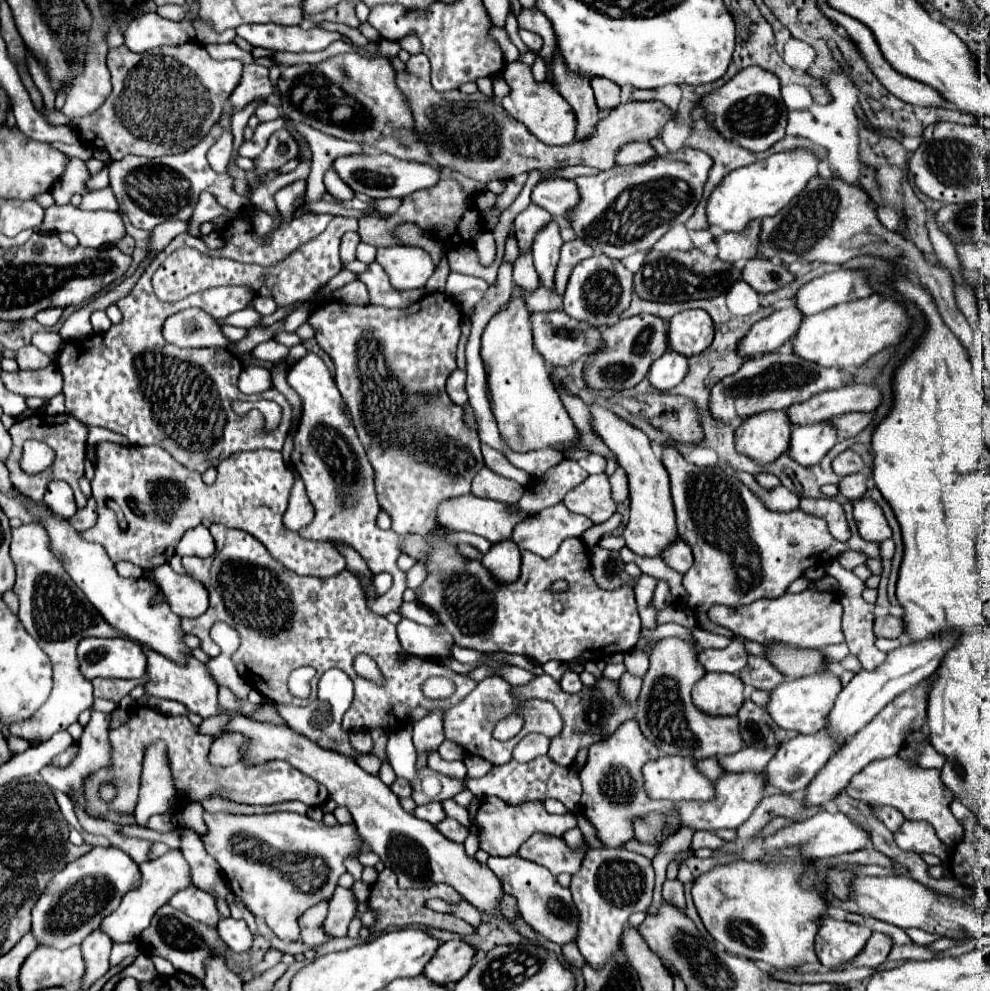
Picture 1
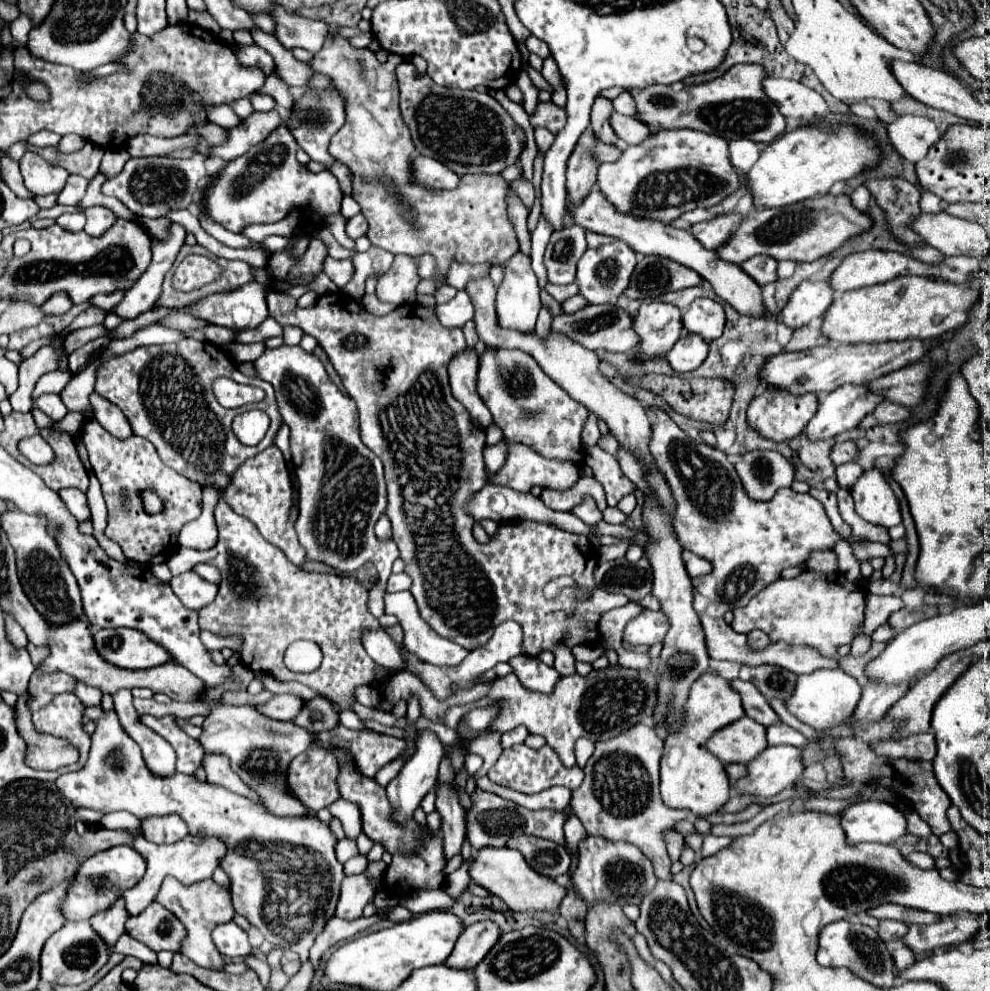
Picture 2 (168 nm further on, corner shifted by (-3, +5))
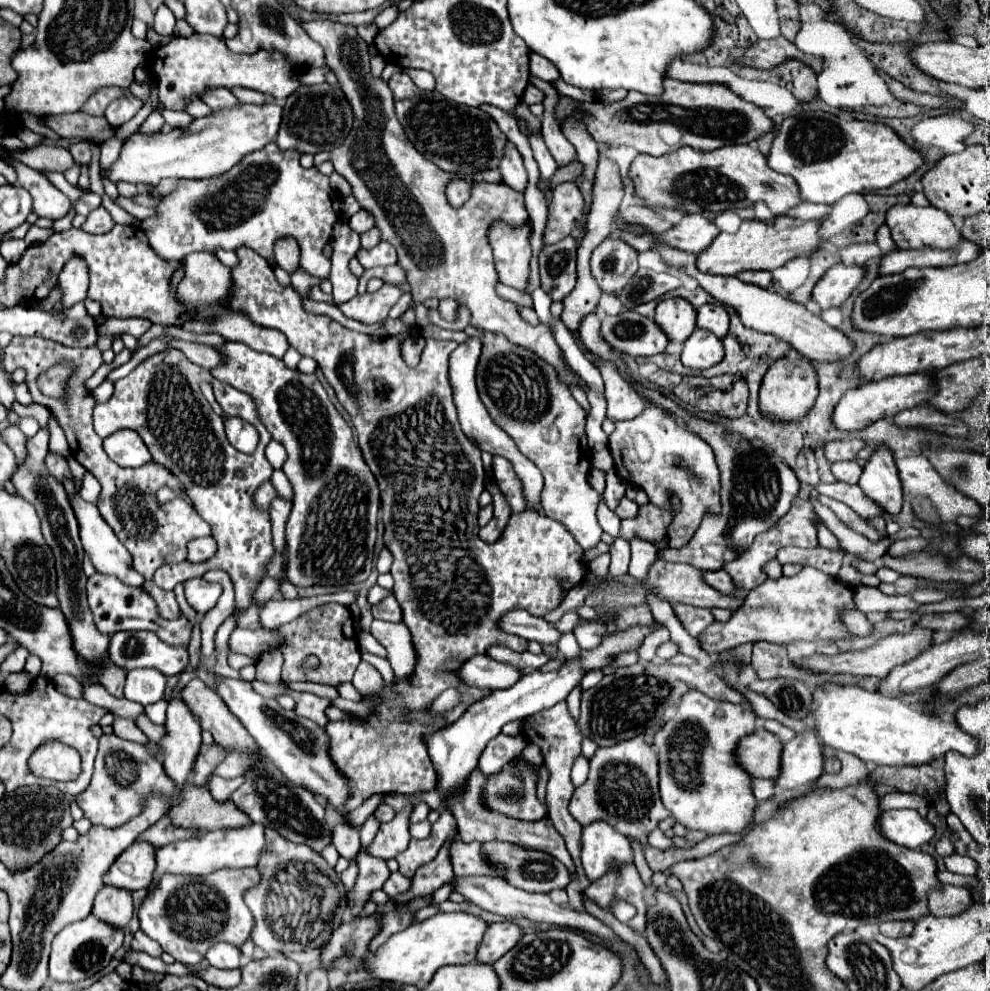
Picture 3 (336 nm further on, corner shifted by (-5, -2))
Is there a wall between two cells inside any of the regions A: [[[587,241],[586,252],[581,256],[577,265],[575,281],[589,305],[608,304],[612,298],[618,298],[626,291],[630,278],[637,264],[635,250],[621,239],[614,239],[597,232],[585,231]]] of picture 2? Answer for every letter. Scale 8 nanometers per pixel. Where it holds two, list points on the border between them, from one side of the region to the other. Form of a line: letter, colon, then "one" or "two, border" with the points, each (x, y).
A: two, border (615, 240), (596, 247), (587, 247)

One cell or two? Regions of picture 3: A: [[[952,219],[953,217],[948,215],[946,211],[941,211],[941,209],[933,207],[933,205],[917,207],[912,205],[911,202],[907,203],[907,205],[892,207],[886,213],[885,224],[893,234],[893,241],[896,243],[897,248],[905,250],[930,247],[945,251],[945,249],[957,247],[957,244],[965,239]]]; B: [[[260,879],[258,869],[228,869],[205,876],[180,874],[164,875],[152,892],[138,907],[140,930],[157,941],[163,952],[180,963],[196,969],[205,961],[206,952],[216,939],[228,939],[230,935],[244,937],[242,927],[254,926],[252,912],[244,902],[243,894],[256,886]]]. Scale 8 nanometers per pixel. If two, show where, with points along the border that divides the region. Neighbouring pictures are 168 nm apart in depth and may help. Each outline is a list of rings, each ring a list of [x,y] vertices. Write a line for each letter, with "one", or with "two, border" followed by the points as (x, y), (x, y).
A: one
B: one

